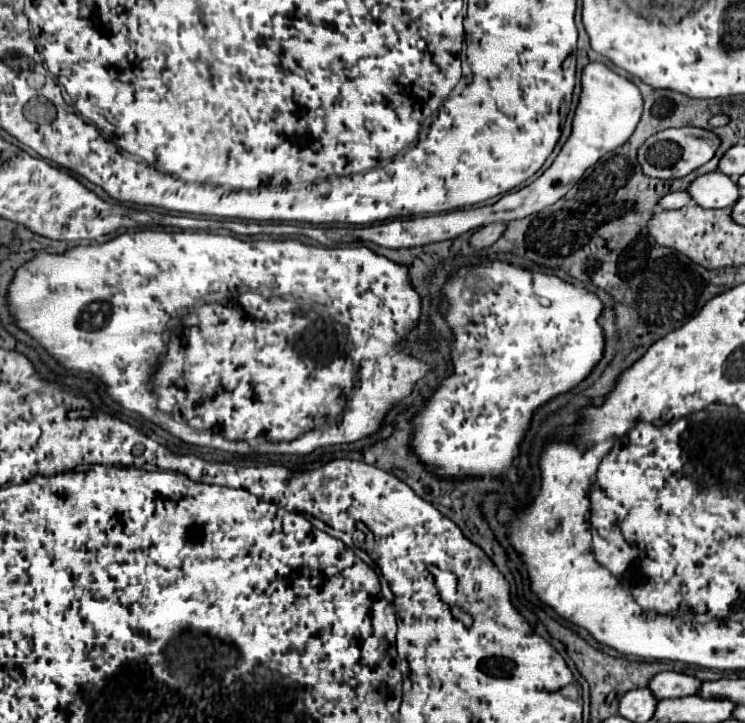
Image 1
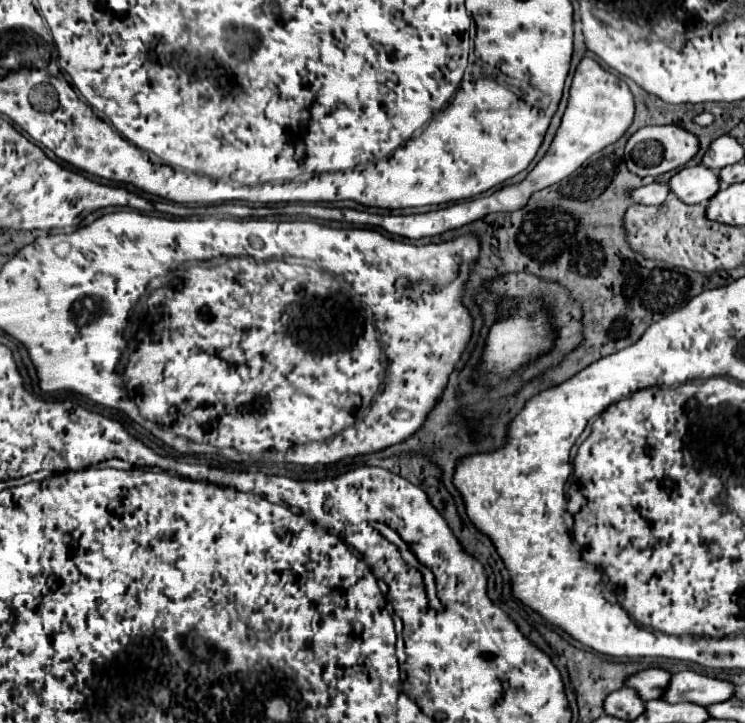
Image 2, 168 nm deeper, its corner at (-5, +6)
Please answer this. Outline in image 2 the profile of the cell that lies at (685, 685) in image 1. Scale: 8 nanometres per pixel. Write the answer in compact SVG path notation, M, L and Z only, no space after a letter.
M644 669L632 675L626 681L626 685L636 689L644 701L650 701L650 699L660 699L666 693L670 679L672 679L672 673L666 669Z

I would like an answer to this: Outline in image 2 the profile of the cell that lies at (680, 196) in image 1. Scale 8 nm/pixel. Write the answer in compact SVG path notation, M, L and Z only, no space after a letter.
M652 183L636 189L632 193L632 201L642 205L662 205L668 199L668 195L670 195L670 187L666 187L666 183Z

